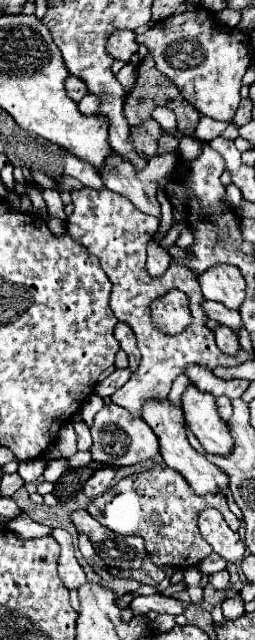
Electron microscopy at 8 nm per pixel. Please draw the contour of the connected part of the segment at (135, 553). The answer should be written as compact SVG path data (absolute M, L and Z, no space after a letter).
M85 509L73 511L71 521L79 535L89 537L95 553L107 563L107 567L139 569L143 559L147 557L141 537L113 533L111 529L103 527L97 519L93 519Z

